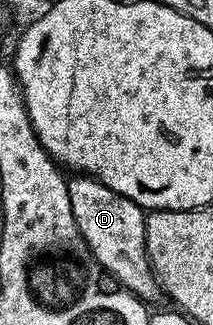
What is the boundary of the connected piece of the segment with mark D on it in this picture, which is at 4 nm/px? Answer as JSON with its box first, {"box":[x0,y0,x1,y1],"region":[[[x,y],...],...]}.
{"box":[68,175,162,303],"region":[[[76,175],[73,178],[68,181],[70,211],[74,211],[74,223],[78,223],[78,231],[82,231],[92,258],[123,288],[141,301],[152,303],[156,296],[161,296],[162,290],[148,258],[145,210],[126,199],[126,195],[118,195],[118,191],[106,187],[97,177]]]}

